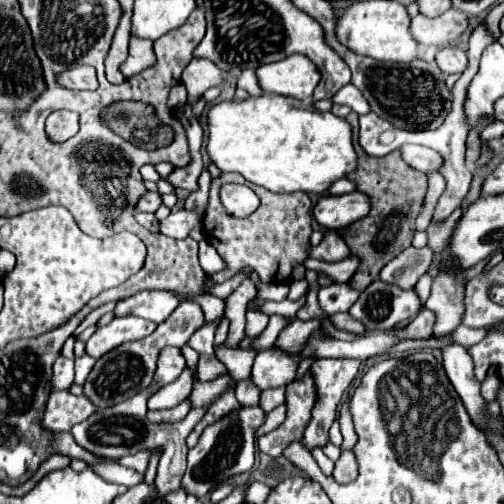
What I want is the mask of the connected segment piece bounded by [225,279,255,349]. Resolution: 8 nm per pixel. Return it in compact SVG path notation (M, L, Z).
M245 279L227 299L225 299L225 317L231 321L227 347L237 349L239 341L245 337L245 311L247 303L255 297L255 285L251 279Z

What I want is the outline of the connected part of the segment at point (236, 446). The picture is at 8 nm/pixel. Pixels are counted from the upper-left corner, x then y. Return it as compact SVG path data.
M241 407L239 411L223 417L223 421L209 425L199 437L199 443L187 453L187 471L183 475L181 487L187 493L193 493L195 497L203 497L211 489L215 489L215 485L219 485L221 481L237 473L249 471L255 461L253 435L263 425L263 421L265 421L265 411L261 407Z

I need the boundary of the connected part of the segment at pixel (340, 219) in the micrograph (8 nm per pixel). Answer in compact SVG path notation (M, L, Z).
M353 191L347 195L323 195L313 207L315 219L327 229L345 229L371 211L371 201L365 193Z

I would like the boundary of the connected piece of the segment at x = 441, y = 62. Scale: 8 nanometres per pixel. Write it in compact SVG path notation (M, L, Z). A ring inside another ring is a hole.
M445 47L437 53L437 65L443 73L463 73L467 69L467 53L459 47Z

